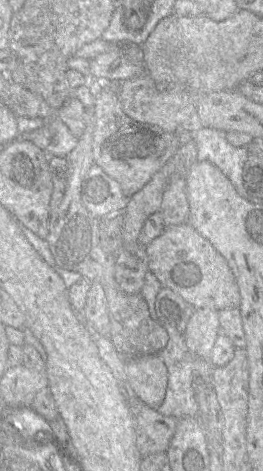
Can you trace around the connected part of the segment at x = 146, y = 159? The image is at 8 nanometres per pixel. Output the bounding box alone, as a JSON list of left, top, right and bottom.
[94,84,180,198]

